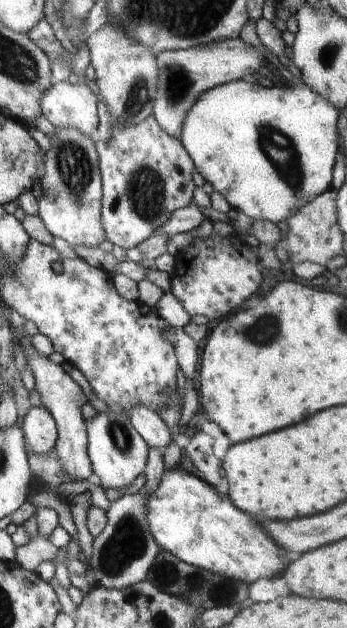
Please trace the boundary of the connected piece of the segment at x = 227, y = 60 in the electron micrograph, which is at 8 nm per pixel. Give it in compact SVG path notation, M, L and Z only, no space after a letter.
M228 38L222 42L200 45L189 49L161 51L156 53L158 62L158 84L152 115L160 128L180 138L182 124L190 108L196 104L202 92L230 81L240 80L246 74L255 74L264 63L263 53L239 38Z

